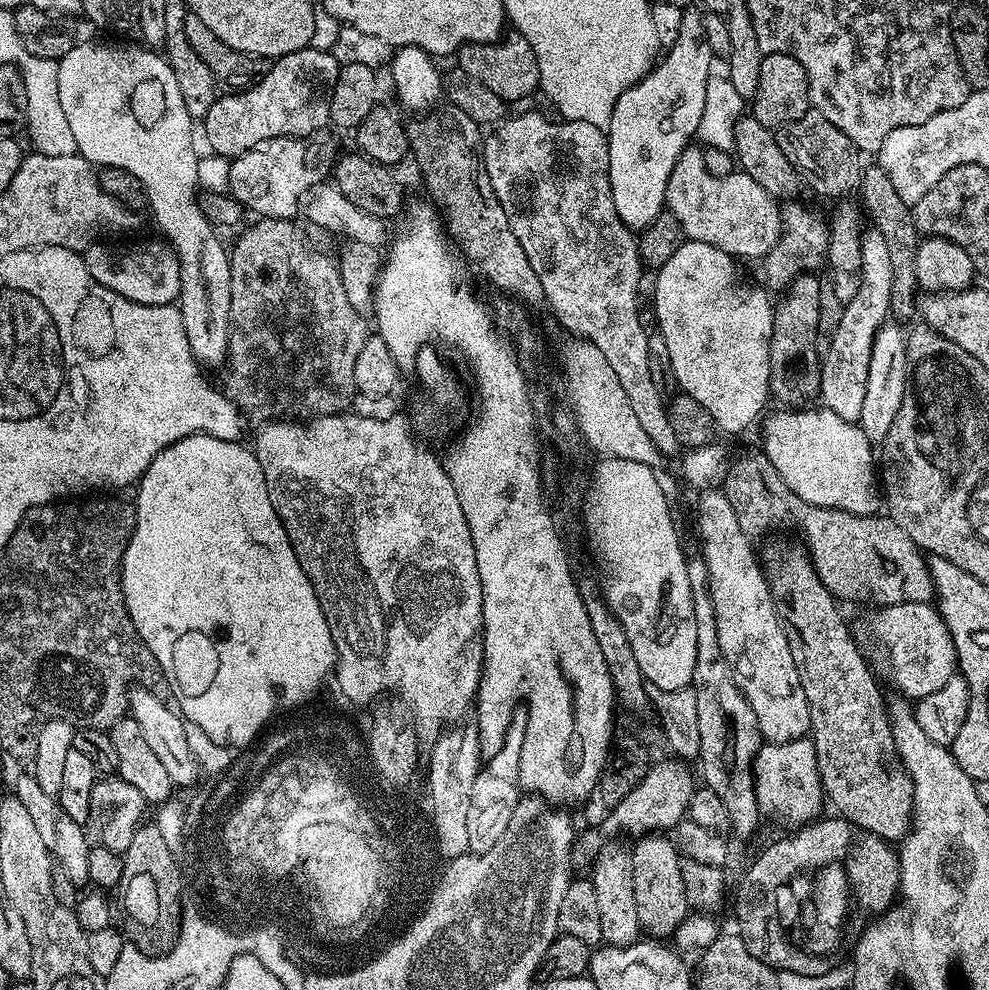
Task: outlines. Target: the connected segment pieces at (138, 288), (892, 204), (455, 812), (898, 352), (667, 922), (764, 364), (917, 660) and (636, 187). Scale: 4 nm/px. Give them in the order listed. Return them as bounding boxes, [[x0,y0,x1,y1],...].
[[82,240,180,304],[858,164,920,322],[431,723,480,855],[858,322,908,446],[630,834,690,938],[655,239,774,434],[868,600,958,702],[606,6,714,230]]

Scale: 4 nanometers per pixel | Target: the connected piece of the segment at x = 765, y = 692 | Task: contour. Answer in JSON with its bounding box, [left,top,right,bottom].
[696,486,810,744]

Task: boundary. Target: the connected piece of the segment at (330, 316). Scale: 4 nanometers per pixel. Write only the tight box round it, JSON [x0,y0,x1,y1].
[222,218,370,426]

